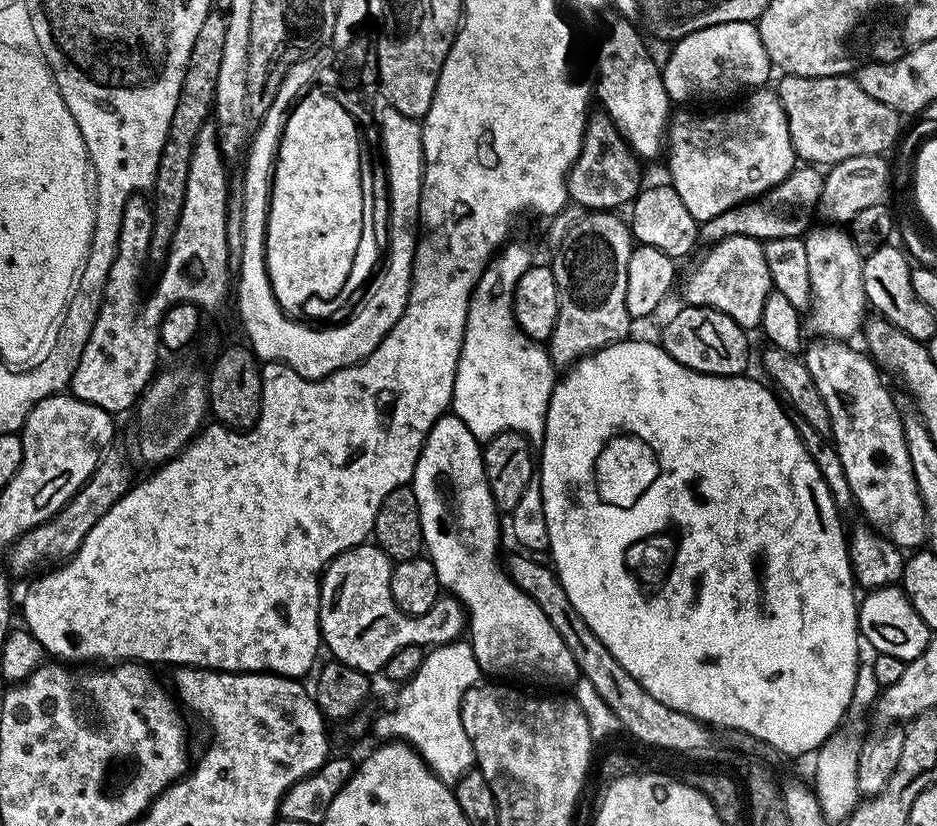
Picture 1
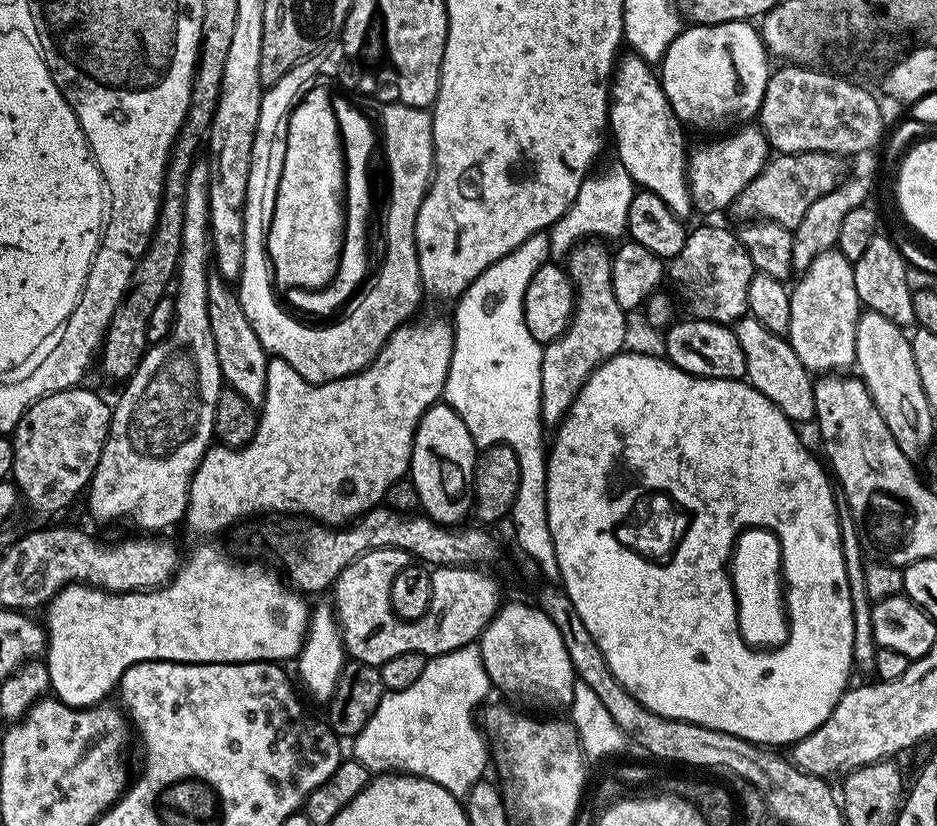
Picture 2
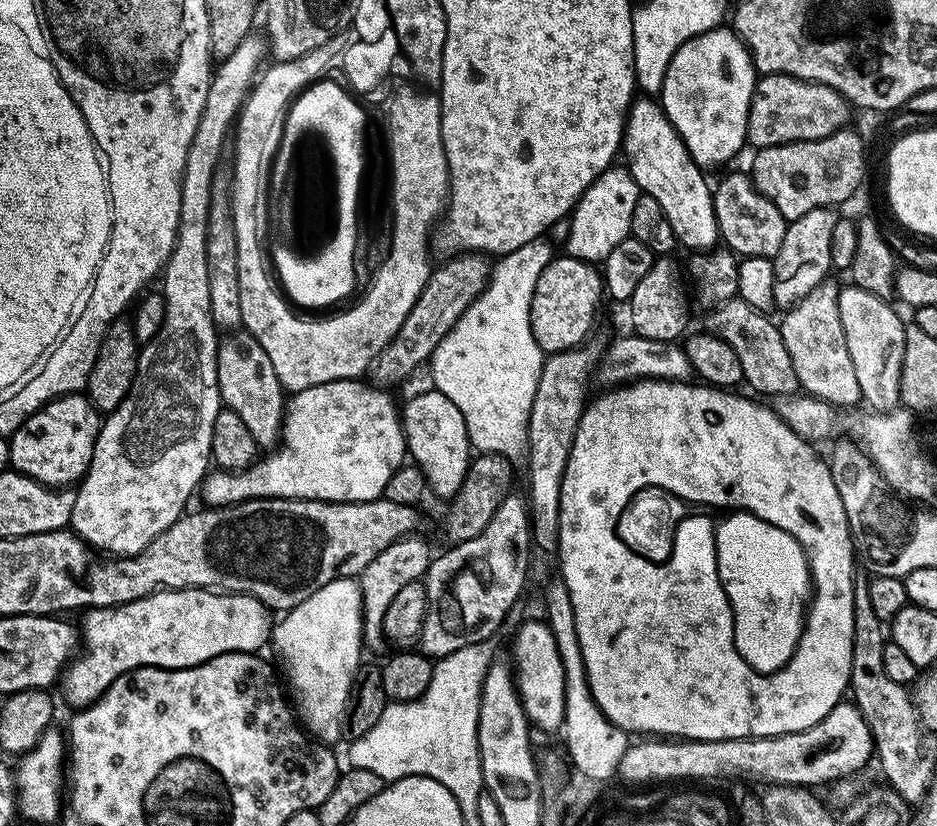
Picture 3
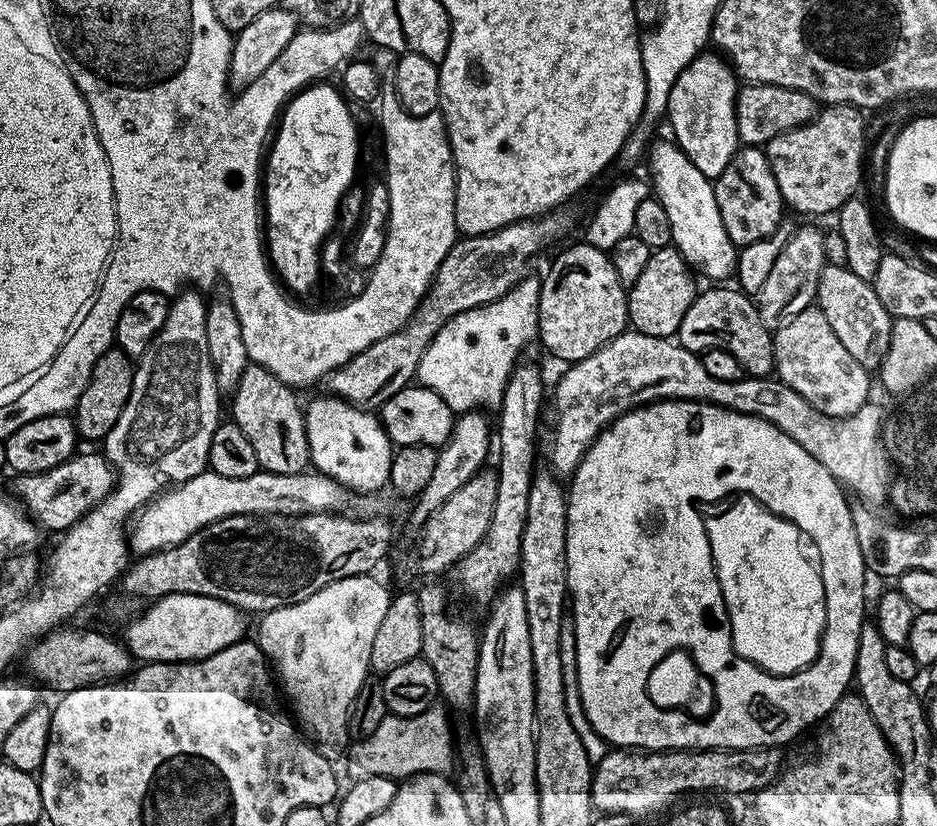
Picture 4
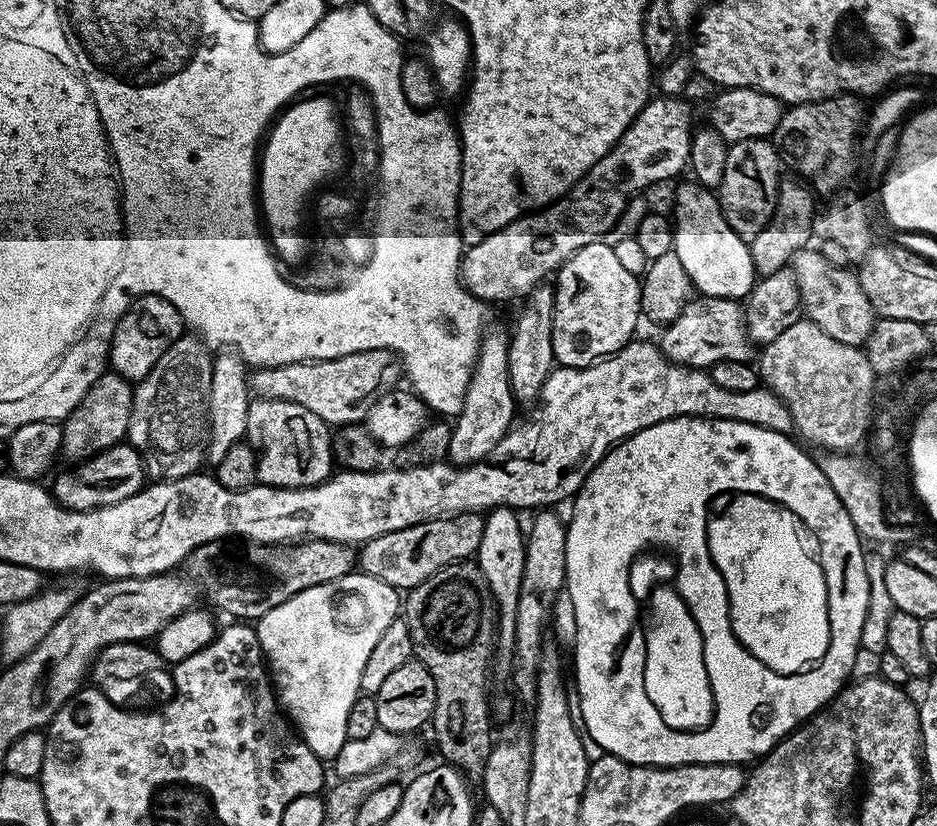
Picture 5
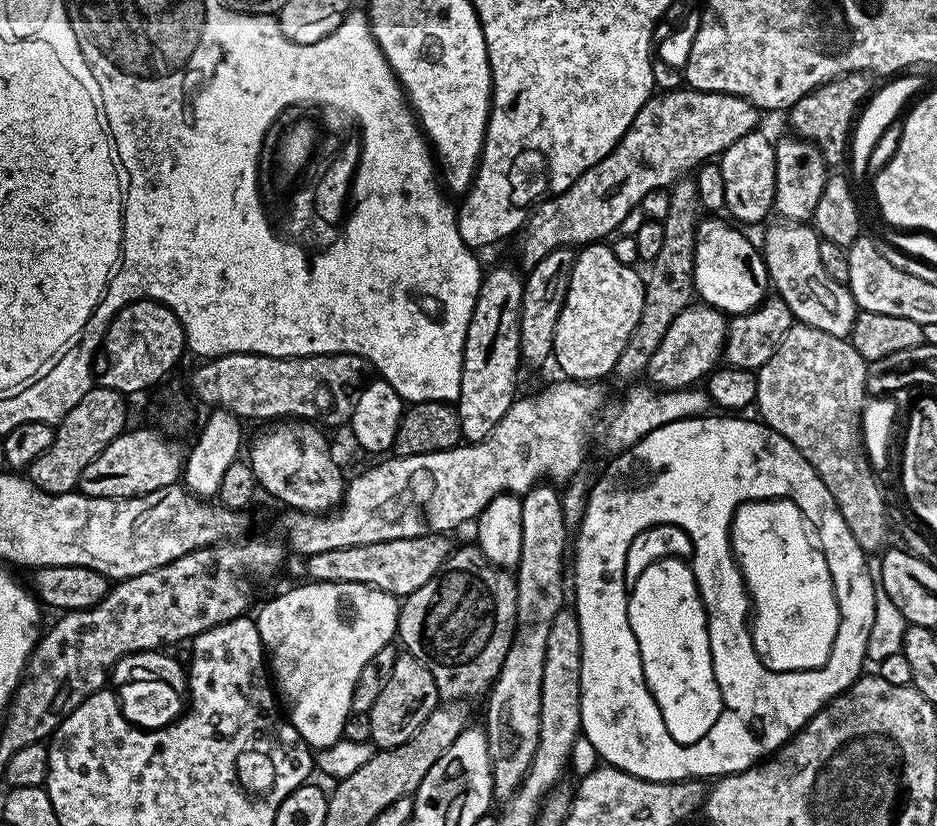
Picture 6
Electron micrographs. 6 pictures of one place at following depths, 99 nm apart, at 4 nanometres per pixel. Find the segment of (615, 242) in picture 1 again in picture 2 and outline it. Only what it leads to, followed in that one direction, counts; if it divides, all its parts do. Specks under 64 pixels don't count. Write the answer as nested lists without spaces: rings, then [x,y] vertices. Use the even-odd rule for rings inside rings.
[[[585,239],[573,245],[566,257],[566,271],[572,279],[576,303],[572,317],[568,319],[567,330],[557,340],[543,345],[540,418],[548,430],[560,427],[590,374],[619,352],[625,351],[623,338],[626,335],[627,315],[624,308],[618,306],[618,298],[614,298],[612,252],[603,246],[599,239]]]

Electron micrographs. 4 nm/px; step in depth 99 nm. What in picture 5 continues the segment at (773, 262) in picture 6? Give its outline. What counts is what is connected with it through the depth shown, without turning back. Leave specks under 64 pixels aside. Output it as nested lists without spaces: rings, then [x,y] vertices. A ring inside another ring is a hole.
[[[812,246],[803,248],[792,258],[790,270],[798,282],[802,312],[813,320],[830,338],[853,346],[867,345],[872,325],[878,317],[872,311],[870,298],[862,290],[857,273],[848,268],[835,268]]]

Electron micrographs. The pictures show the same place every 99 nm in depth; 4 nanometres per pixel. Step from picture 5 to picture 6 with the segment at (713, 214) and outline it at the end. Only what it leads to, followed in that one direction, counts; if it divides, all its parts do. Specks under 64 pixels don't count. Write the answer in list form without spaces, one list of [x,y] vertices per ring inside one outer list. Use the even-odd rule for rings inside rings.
[[[704,218],[696,226],[694,246],[695,295],[703,303],[716,308],[729,317],[741,316],[764,303],[770,292],[768,268],[764,264],[761,249],[756,248],[727,219]]]

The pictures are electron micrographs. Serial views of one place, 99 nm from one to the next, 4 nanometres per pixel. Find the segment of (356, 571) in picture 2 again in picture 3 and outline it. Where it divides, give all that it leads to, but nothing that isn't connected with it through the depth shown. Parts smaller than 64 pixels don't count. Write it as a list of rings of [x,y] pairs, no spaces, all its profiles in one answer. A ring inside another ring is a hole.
[[[420,534],[404,536],[394,546],[386,546],[370,566],[361,572],[358,577],[362,602],[364,603],[364,639],[363,643],[372,648],[385,647],[384,619],[386,618],[386,606],[394,599],[394,594],[406,586],[406,582],[414,582],[421,579],[427,573],[430,563],[428,556],[428,544],[420,537]]]

